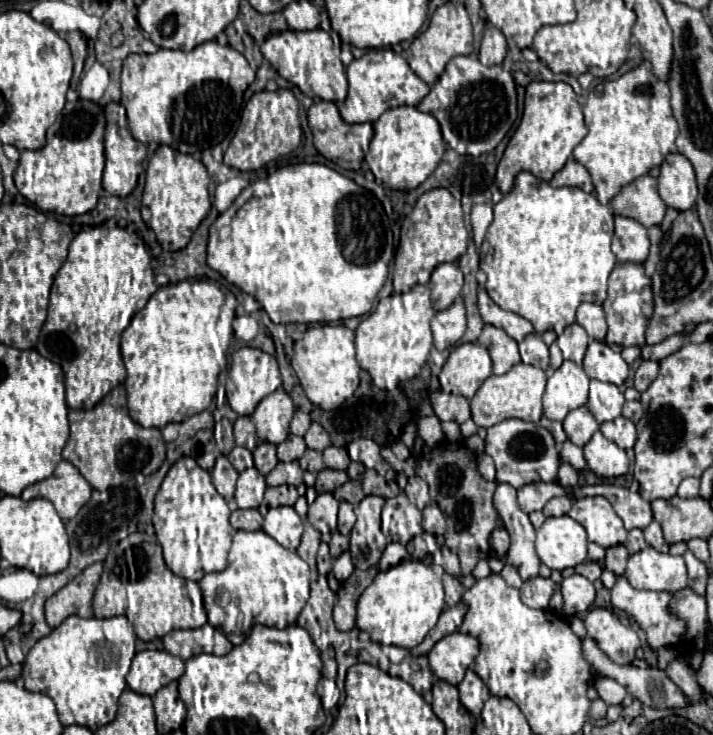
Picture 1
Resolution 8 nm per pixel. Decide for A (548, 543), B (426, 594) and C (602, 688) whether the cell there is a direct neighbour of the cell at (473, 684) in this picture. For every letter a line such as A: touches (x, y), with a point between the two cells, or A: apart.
A: apart
B: apart
C: apart

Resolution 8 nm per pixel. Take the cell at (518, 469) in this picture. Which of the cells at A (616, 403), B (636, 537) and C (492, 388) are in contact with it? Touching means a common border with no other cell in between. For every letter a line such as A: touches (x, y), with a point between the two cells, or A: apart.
A: apart
B: apart
C: touches (514, 417)

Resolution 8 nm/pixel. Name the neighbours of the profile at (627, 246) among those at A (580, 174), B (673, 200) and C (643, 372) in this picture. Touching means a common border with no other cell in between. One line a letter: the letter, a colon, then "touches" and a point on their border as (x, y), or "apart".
A: apart
B: apart
C: apart

